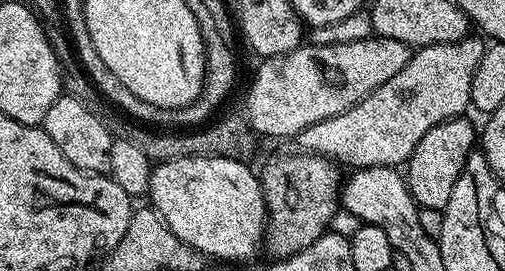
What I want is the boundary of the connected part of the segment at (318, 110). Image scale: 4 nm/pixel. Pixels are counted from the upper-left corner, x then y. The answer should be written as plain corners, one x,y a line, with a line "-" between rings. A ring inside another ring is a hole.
371,35
369,39
334,45
306,42
288,54
265,57
246,92
246,121
262,136
297,137
308,126
360,103
388,78
396,78
408,66
411,55
410,45

